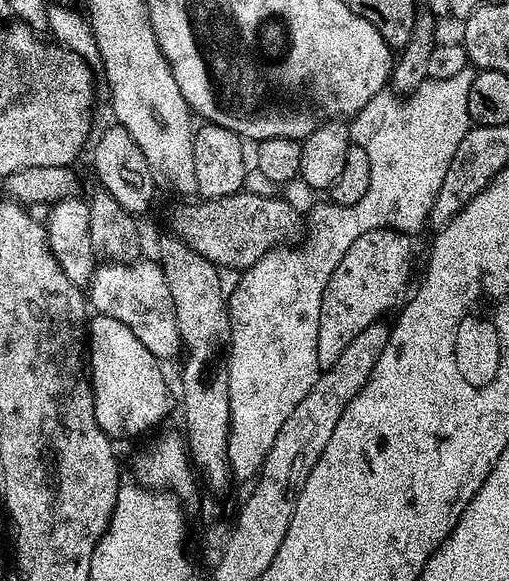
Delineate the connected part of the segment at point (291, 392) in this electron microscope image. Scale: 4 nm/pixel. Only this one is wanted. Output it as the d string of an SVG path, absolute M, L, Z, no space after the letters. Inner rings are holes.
M469 71L461 72L447 80L432 80L424 81L420 88L417 88L414 93L407 95L405 99L398 94L379 94L374 97L372 103L363 111L357 113L356 121L358 120L358 128L362 131L360 142L364 146L364 150L368 150L368 162L372 162L374 167L374 177L372 182L368 182L368 194L364 194L364 198L360 198L360 202L356 202L351 208L339 208L337 206L329 206L330 208L314 208L308 212L308 220L314 223L314 229L301 241L302 248L294 248L298 246L279 246L272 249L268 254L256 262L252 267L245 269L244 276L246 280L242 280L238 284L238 289L235 292L231 291L228 296L230 306L230 346L228 349L228 363L230 366L230 471L238 474L238 472L254 472L253 474L261 473L262 458L268 454L268 450L272 446L272 442L276 442L276 434L280 430L280 426L284 426L286 417L292 414L292 410L298 403L308 394L311 384L314 384L320 375L320 369L317 362L317 320L318 320L318 304L323 301L326 280L332 277L332 272L339 266L341 256L348 252L348 248L352 246L352 242L356 241L366 231L380 230L384 226L404 226L402 224L418 224L424 218L429 217L430 207L432 202L436 202L436 194L440 190L441 184L444 183L444 174L448 174L448 166L452 166L452 154L456 154L456 146L460 146L460 138L464 134L468 134L468 130L472 127L472 121L468 114L468 90L470 89L471 73Z

